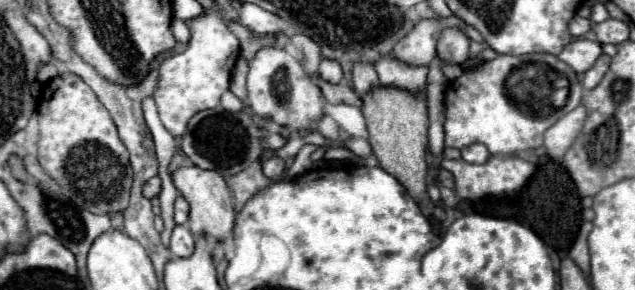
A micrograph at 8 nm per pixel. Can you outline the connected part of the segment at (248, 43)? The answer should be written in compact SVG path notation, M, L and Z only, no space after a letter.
M228 22L230 28L234 28L234 32L238 34L238 40L240 40L240 48L242 48L242 58L244 60L252 60L254 54L264 48L264 46L276 46L276 36L274 34L266 34L266 36L254 36L254 34L242 34L242 32L248 32L246 28L234 24L234 22Z

